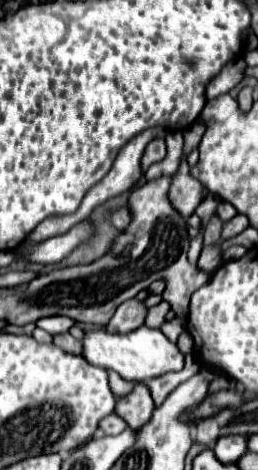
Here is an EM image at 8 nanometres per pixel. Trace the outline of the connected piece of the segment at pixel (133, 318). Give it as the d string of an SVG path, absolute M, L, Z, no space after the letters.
M133 298L133 300L127 300L123 302L115 316L111 318L111 322L107 324L107 330L113 330L113 332L131 332L131 330L137 330L139 326L145 324L145 318L147 318L147 306L145 302Z

